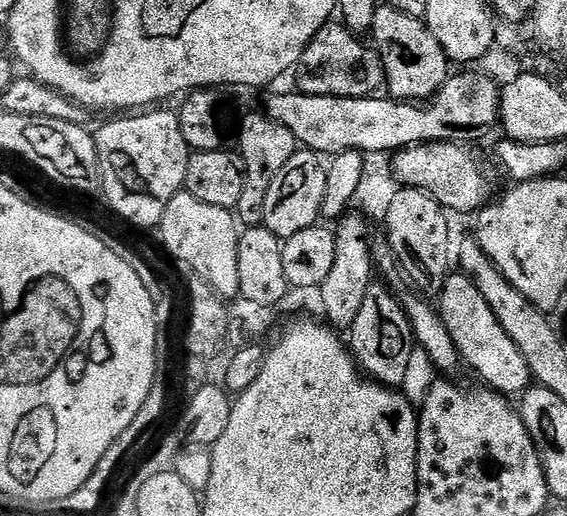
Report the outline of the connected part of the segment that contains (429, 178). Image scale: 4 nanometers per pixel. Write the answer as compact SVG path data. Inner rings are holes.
M427 142L392 155L393 174L402 187L426 190L446 211L476 215L494 201L493 178L474 147L459 142Z

